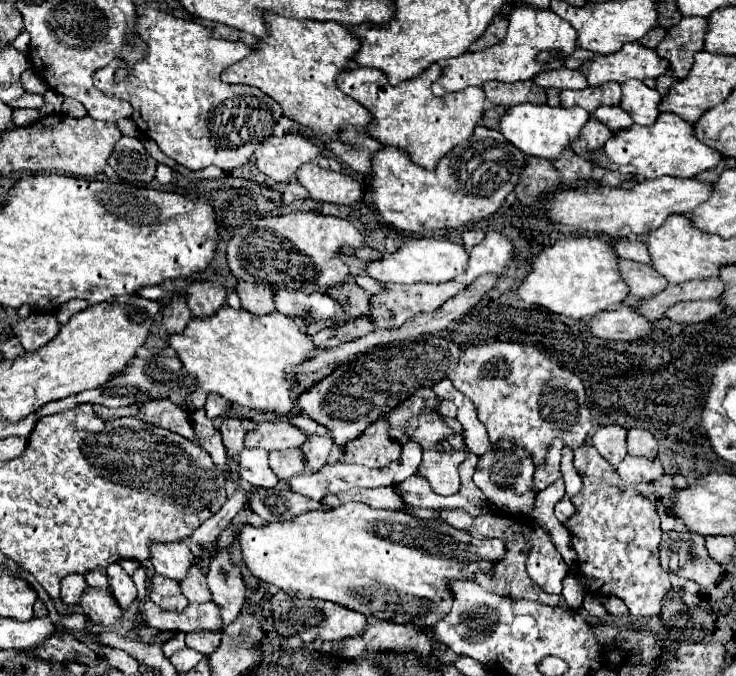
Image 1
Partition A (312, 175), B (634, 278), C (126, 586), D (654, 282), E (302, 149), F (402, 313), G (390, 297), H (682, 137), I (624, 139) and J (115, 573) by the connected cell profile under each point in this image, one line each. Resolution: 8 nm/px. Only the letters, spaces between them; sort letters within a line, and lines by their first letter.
A
B D
C J
E
F G
H I

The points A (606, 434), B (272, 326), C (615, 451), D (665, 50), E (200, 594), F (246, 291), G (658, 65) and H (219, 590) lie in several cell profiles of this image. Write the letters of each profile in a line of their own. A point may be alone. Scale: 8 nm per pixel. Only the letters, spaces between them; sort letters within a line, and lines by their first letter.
A C
B
D
E
F
G
H

